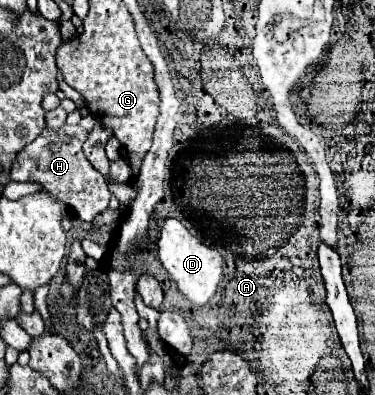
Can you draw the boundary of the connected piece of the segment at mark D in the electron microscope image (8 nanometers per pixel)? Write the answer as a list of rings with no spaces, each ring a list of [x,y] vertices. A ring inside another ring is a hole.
[[[166,218],[160,228],[158,256],[162,266],[168,270],[170,278],[178,284],[178,290],[196,306],[210,302],[216,294],[222,278],[222,254],[206,246],[198,236],[194,236],[178,218]]]

